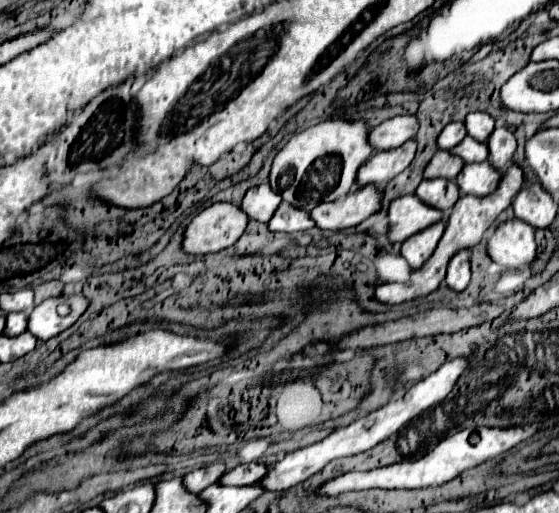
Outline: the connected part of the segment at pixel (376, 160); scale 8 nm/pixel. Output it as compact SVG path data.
M408 140L406 144L386 150L386 152L376 152L370 160L366 160L356 176L358 186L362 184L378 184L382 188L388 184L392 178L396 178L414 158L416 152L416 142Z

